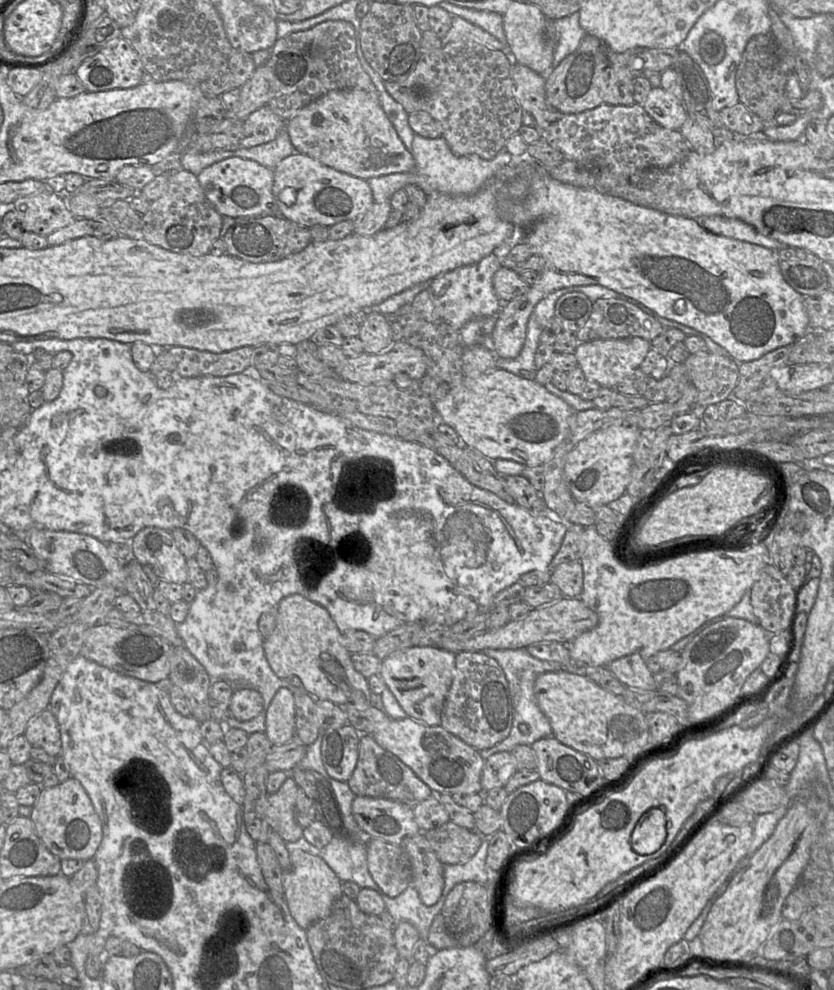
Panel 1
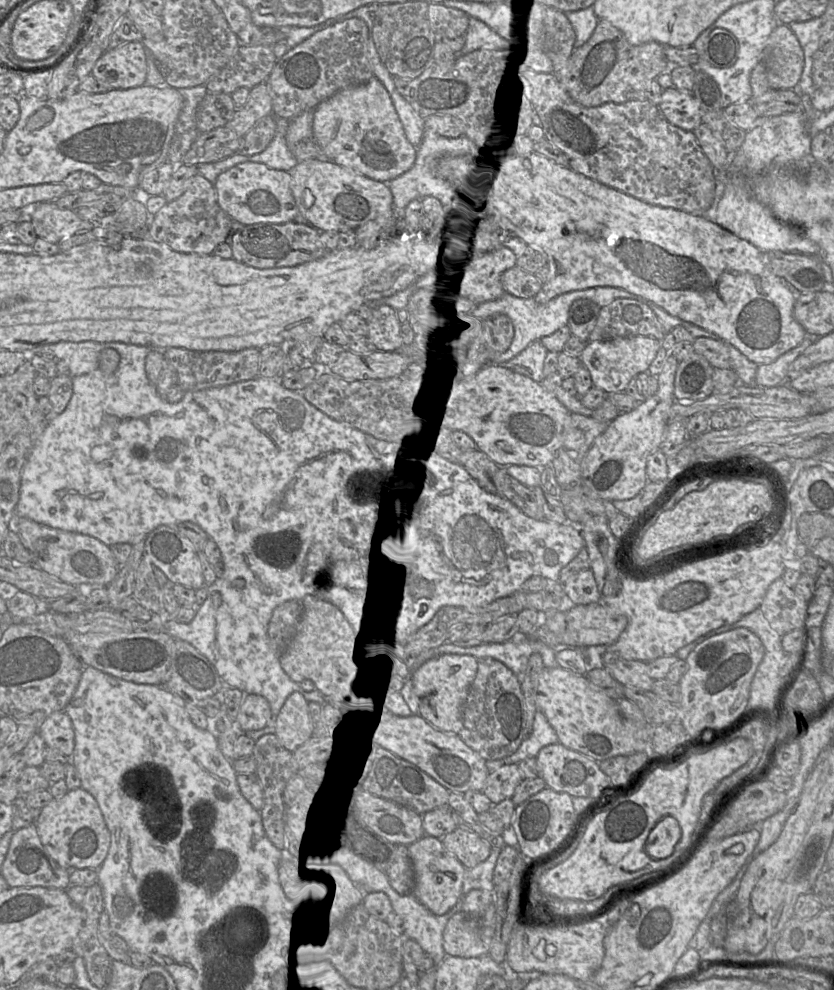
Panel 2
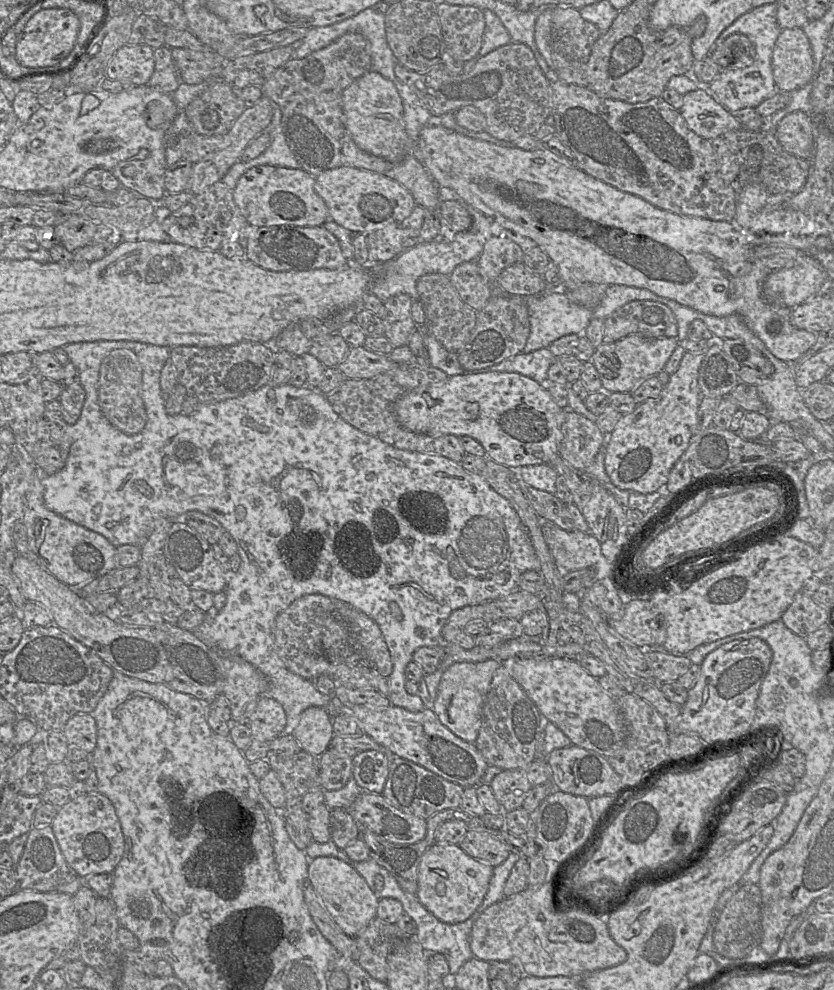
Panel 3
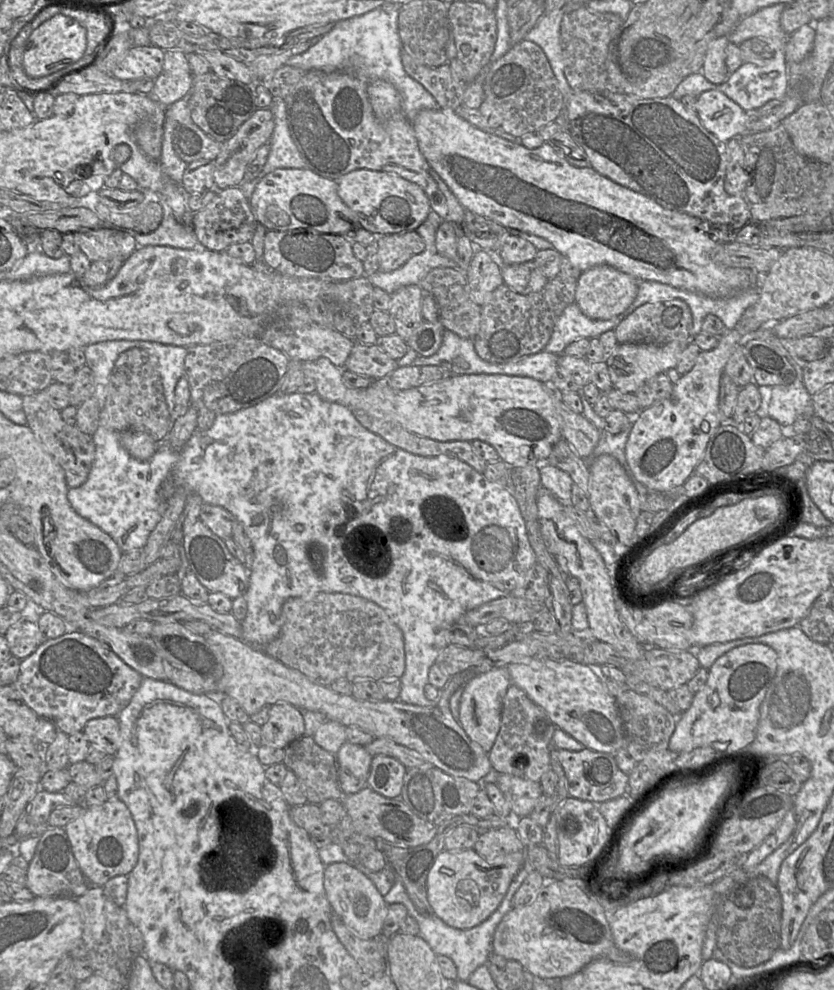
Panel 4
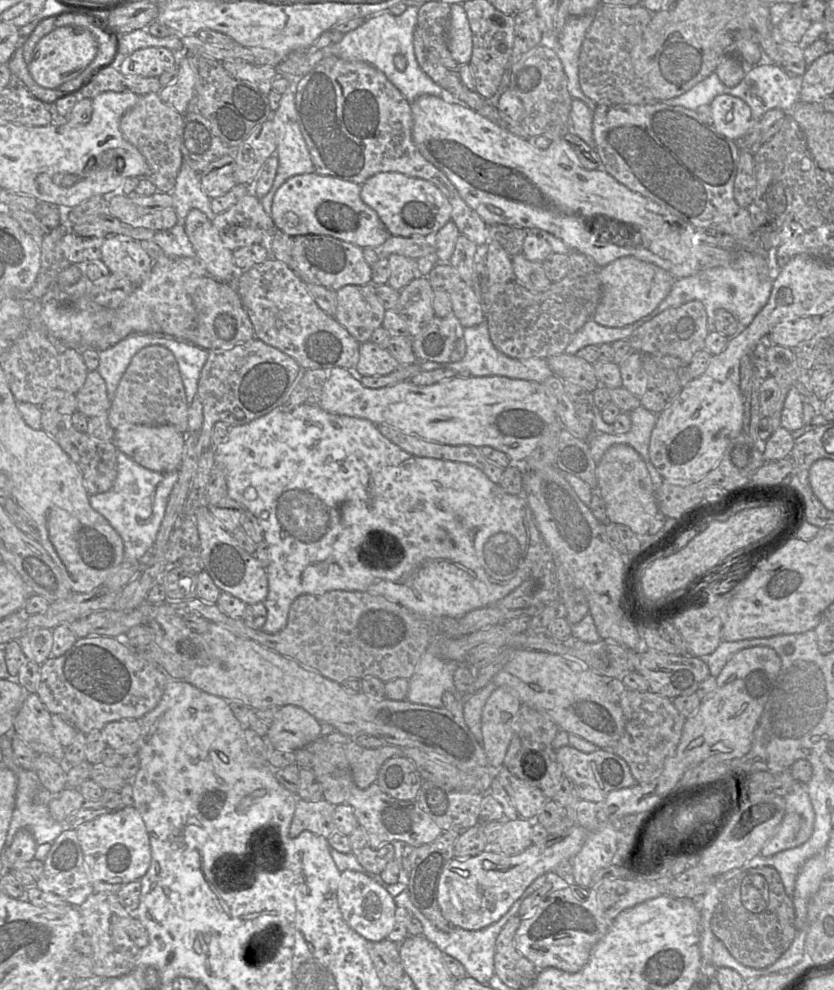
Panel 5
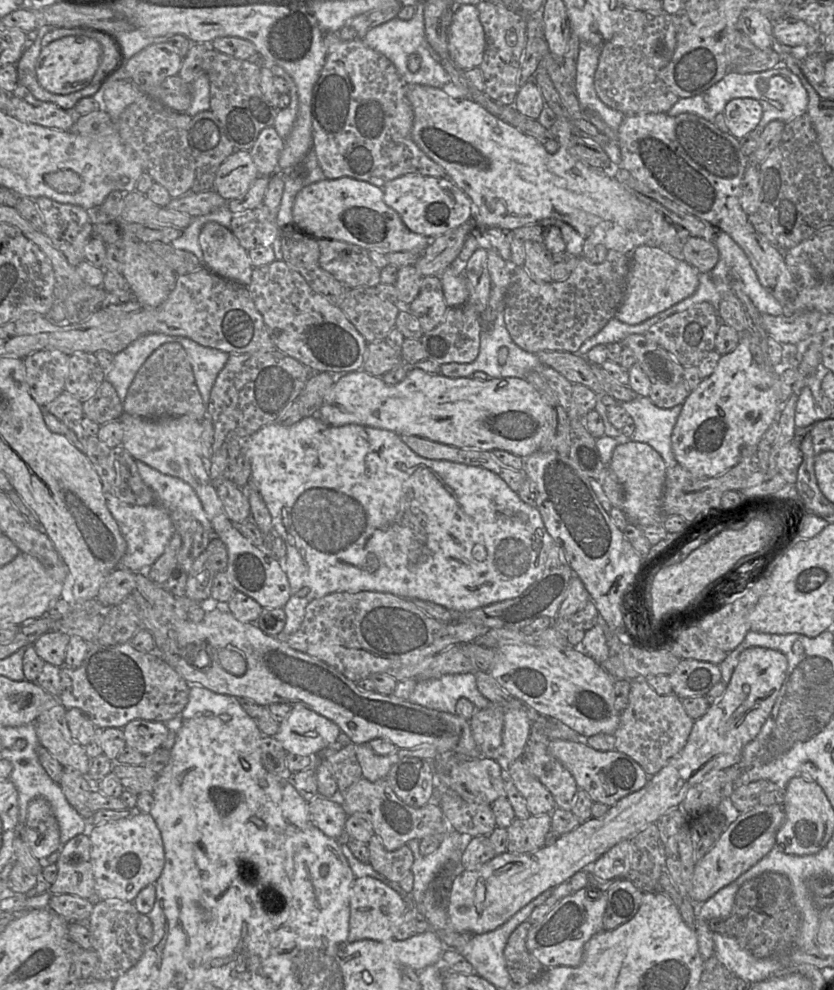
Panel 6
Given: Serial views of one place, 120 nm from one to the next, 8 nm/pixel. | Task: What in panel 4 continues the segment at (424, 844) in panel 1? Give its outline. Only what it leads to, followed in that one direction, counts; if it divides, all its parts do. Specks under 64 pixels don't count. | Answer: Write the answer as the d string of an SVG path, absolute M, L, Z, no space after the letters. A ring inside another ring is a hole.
M445 849L437 856L427 877L427 898L434 915L456 929L470 929L481 924L500 906L524 861L525 851L485 860L473 849Z

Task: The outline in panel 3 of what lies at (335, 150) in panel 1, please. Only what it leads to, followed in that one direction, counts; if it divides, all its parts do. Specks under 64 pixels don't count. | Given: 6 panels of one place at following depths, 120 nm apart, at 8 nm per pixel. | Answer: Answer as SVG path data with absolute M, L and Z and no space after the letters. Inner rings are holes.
M369 71L342 91L343 122L355 144L362 150L387 161L399 162L414 154L403 118L401 97L391 80Z

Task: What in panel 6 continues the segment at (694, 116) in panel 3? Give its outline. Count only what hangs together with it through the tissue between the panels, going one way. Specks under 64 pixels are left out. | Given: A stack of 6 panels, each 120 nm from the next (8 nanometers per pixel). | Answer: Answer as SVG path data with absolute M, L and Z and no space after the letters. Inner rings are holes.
M751 98L732 99L722 112L728 132L738 139L758 126L762 113L761 104Z

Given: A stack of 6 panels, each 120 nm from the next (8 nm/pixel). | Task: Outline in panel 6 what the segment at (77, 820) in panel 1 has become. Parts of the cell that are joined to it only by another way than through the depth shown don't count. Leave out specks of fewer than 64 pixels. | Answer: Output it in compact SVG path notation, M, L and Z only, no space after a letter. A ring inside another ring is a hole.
M137 812L130 818L123 818L99 825L87 831L91 842L91 863L95 879L95 899L118 899L132 902L147 885L155 884L165 865L165 849L161 832L150 814Z

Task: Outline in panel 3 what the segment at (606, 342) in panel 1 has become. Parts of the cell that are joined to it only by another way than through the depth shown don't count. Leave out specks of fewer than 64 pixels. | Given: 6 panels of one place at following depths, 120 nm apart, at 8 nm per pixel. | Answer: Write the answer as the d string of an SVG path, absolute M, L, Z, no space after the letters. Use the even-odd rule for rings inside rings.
M629 335L616 342L603 343L595 348L591 362L600 375L603 391L630 393L642 381L663 371L678 345L676 338L645 338Z

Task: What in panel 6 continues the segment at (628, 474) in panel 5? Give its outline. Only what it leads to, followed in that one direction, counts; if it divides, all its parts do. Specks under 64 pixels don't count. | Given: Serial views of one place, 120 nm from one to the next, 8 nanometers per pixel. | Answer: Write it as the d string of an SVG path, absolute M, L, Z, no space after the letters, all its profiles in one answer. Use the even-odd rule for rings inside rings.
M630 440L614 449L608 467L623 486L622 510L630 523L638 527L662 524L662 496L667 467L661 455L647 443Z

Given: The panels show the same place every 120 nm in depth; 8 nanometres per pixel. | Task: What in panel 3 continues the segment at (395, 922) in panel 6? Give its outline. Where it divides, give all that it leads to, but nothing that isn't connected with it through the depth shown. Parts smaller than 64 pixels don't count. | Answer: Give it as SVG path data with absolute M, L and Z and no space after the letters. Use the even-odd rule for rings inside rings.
M335 857L310 859L307 883L323 899L335 923L350 937L360 934L376 917L379 899L352 864Z

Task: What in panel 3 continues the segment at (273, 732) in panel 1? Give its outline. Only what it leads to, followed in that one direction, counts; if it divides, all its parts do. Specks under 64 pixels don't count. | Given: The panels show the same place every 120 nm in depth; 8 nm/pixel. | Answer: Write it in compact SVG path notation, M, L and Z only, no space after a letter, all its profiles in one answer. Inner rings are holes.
M308 707L300 716L292 735L307 752L320 756L330 747L335 734L332 715L322 707Z

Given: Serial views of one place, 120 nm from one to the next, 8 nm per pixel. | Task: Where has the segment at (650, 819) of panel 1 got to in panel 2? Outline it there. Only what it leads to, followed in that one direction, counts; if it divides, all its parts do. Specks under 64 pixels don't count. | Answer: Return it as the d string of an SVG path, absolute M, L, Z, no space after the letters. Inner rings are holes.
M672 816L662 818L651 830L645 851L653 859L670 856L681 838L681 828L678 821Z

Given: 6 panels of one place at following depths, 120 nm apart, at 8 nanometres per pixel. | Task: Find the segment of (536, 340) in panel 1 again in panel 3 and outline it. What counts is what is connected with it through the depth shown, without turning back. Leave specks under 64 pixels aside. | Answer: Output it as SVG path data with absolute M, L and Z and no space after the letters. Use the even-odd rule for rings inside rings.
M541 348L529 353L517 354L479 371L517 372L546 385L549 382L548 369L557 358L548 348Z

